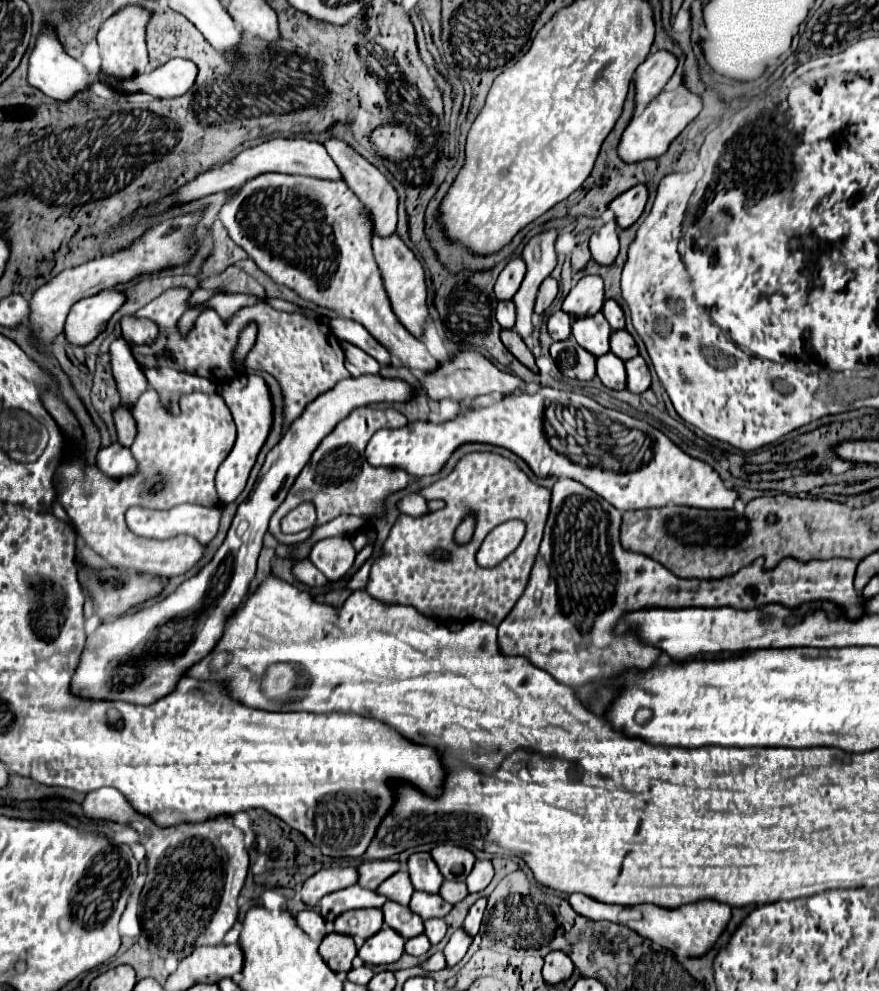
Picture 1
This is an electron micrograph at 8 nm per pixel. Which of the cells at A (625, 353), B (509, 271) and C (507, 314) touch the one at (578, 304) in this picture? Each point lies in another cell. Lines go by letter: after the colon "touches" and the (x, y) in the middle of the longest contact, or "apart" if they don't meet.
A: apart
B: apart
C: apart

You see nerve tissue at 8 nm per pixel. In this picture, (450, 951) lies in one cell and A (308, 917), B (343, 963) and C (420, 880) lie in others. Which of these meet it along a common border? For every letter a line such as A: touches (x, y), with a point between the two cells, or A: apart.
A: apart
B: apart
C: apart

